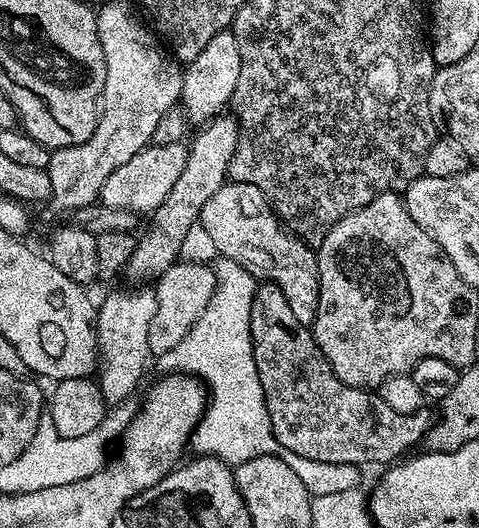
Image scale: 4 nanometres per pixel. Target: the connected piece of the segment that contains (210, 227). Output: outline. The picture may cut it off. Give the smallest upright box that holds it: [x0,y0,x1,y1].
[200,181,320,326]

